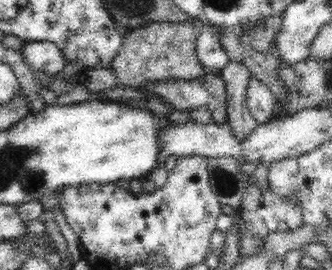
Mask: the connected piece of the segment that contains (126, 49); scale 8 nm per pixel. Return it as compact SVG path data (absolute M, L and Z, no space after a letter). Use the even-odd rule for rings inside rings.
M196 22L159 23L127 32L122 38L117 56L110 69L117 77L120 86L139 89L149 82L167 82L167 80L191 80L204 72L196 53L196 40L200 34Z

